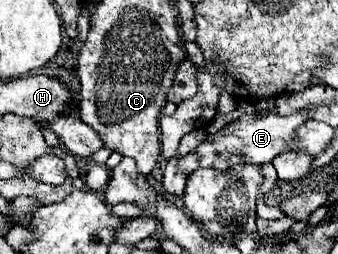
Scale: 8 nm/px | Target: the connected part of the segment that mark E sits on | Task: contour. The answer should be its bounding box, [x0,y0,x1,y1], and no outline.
[180,109,312,173]

